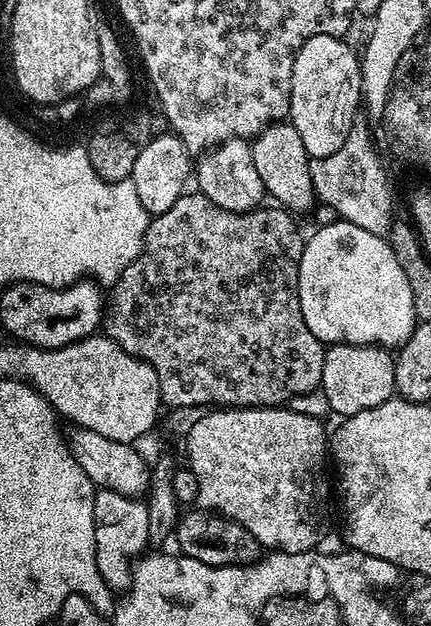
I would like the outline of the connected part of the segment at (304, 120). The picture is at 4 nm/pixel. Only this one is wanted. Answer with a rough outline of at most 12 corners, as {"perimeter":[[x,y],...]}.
{"perimeter":[[347,39],[298,50],[287,119],[326,158],[362,108]]}

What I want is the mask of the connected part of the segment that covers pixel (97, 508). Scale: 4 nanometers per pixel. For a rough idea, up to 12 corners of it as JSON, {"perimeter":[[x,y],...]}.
{"perimeter":[[94,498],[94,554],[109,589],[127,589],[149,547],[148,505]]}

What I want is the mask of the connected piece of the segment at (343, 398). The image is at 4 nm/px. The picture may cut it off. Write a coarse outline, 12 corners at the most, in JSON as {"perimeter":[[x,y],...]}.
{"perimeter":[[374,344],[325,351],[324,400],[347,418],[393,399],[396,361]]}

